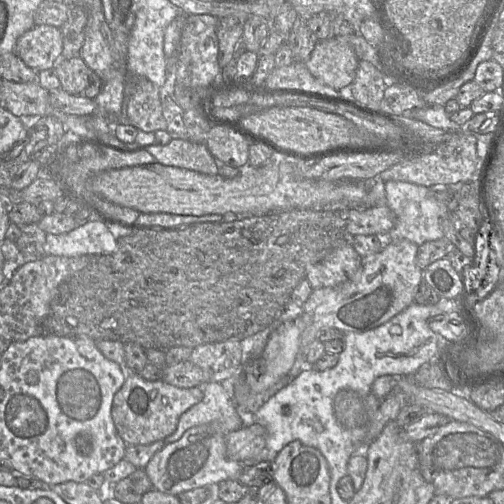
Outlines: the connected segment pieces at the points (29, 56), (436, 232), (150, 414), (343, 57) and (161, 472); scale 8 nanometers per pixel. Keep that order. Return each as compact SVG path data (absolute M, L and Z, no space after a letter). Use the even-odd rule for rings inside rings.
M34 25L18 38L14 49L14 53L37 72L54 68L62 52L62 31L51 25Z
M388 181L385 183L386 205L396 217L395 226L387 234L389 241L408 240L420 246L429 241L444 238L441 217L449 213L446 203L436 199L437 191L409 182Z
M129 372L122 387L114 395L111 416L115 428L126 445L149 445L164 440L176 430L179 417L203 398L202 388L178 388L162 379L148 381Z
M331 36L326 40L317 41L305 65L320 82L340 90L353 83L359 61L349 43Z
M218 423L203 424L188 429L178 441L165 445L144 468L153 489L178 496L195 488L237 479L243 464L227 457L226 434Z

